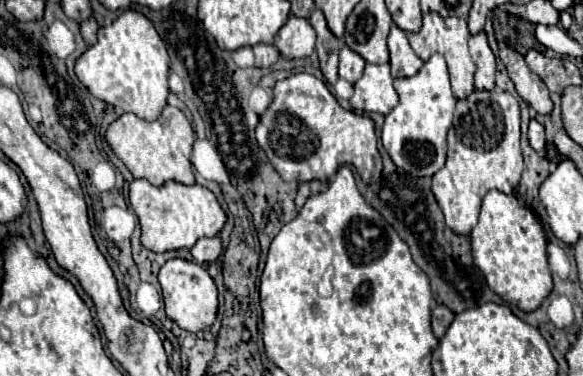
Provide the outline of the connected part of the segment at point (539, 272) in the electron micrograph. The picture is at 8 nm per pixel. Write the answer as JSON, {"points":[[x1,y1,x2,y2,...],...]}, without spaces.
{"points":[[495,189,483,197,479,223,469,235,471,251,475,265,481,269,487,285,497,295,511,305,517,305,521,311,533,311,553,289,551,271,547,265,547,241,543,239,545,233,537,215,531,211,521,211,513,217,511,209,527,207,523,207,515,195,505,195]]}

